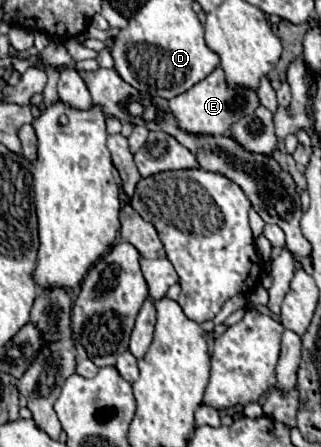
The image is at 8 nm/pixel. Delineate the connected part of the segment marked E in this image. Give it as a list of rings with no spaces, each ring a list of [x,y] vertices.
[[[216,68],[210,76],[206,76],[202,82],[198,82],[194,88],[168,100],[168,106],[172,110],[172,116],[176,118],[178,128],[188,134],[196,134],[196,136],[202,136],[202,134],[222,136],[234,120],[242,118],[244,114],[254,112],[254,108],[258,108],[258,104],[260,104],[258,94],[254,90],[226,88],[226,78],[222,76],[222,68]]]

